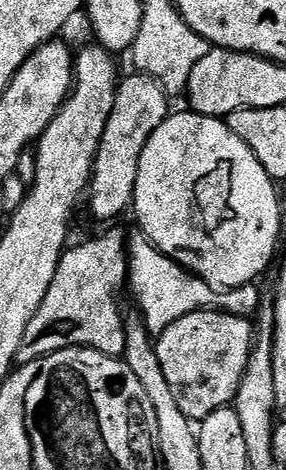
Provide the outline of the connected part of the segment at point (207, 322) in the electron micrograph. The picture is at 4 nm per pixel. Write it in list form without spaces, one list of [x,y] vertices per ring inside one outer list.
[[[199,309],[177,319],[164,333],[158,334],[153,345],[173,399],[185,416],[195,423],[234,402],[251,358],[252,322],[235,313],[215,312],[219,311]]]

